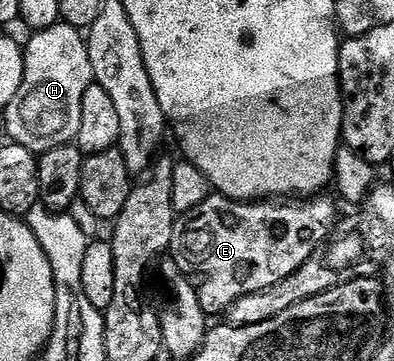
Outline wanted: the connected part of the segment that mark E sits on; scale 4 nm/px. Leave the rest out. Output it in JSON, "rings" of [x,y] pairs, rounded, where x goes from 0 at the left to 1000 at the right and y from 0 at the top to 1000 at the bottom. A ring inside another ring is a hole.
{"rings":[[[538,540],[520,551],[520,562],[490,573],[490,584],[457,590],[447,598],[429,709],[434,706],[437,717],[444,720],[437,723],[442,742],[462,751],[490,784],[490,795],[500,806],[500,828],[510,828],[510,850],[518,861],[530,873],[546,873],[546,867],[569,870],[579,848],[599,837],[612,817],[627,817],[642,806],[662,806],[673,795],[693,795],[759,748],[764,729],[774,729],[774,717],[784,717],[784,706],[794,706],[794,695],[805,695],[805,684],[840,654],[855,620],[855,598],[850,601],[853,560],[843,557],[830,548],[830,540],[802,540],[777,551],[660,551],[652,557],[594,557],[579,546]]]}

